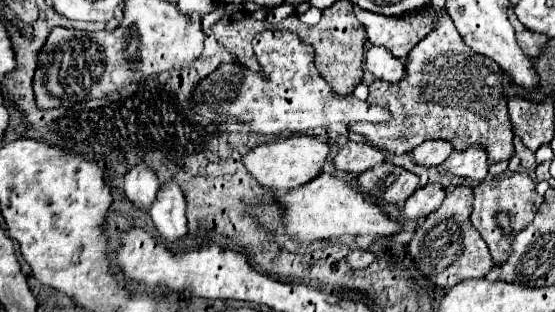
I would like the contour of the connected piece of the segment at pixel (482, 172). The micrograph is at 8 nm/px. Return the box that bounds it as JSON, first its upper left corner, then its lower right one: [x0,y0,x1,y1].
[444,147,488,183]

